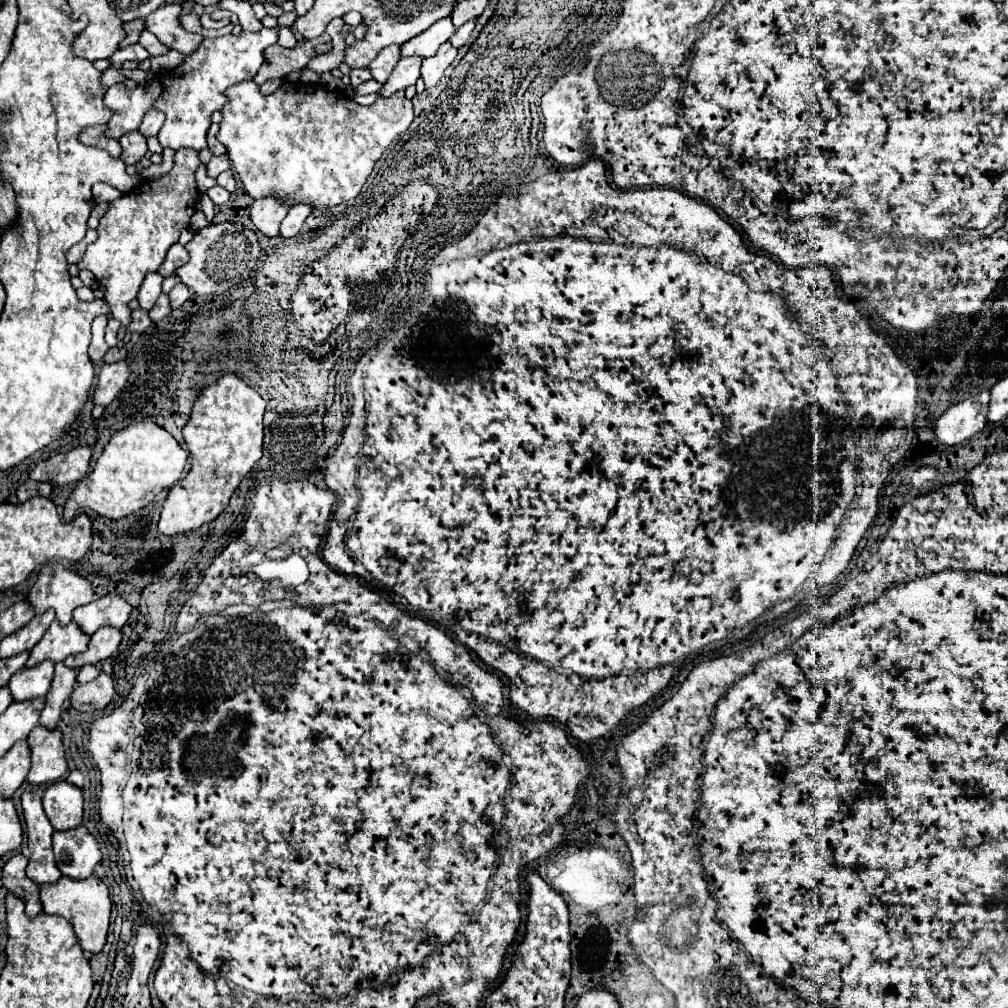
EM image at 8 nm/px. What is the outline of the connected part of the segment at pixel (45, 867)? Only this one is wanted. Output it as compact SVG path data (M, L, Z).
M25 791L21 803L23 803L25 825L27 825L27 847L31 851L27 877L37 885L55 883L61 877L61 871L55 865L55 857L51 849L51 837L55 829L43 811L39 793Z

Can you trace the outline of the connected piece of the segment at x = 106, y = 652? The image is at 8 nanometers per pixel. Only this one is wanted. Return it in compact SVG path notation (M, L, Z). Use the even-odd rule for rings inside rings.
M101 627L95 635L91 635L89 649L85 653L71 655L69 659L65 659L65 665L73 667L73 669L79 669L87 663L99 663L99 661L111 657L117 651L119 643L121 643L121 631L119 629Z

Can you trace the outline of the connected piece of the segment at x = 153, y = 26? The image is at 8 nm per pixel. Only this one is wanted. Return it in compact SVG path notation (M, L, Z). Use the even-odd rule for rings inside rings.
M180 3L163 5L161 9L149 13L149 17L145 17L145 29L151 31L163 45L177 49L183 55L191 55L193 49L199 47L203 37L187 33L179 25L178 18L181 10Z

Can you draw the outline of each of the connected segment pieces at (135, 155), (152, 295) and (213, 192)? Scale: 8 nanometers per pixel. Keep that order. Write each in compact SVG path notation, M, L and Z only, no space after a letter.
M129 131L125 133L121 139L119 139L121 147L123 147L123 153L121 153L121 159L127 163L127 165L135 165L137 161L141 161L141 157L147 153L147 141L145 137L139 133L139 131Z
M149 273L145 277L145 281L139 289L139 295L137 295L137 301L139 301L141 309L149 311L155 305L157 297L161 295L161 283L163 283L163 277L159 273Z
M221 185L211 187L211 189L207 191L207 195L211 197L211 201L213 201L215 205L223 205L223 203L229 199L229 191L227 191L227 189L223 189Z

